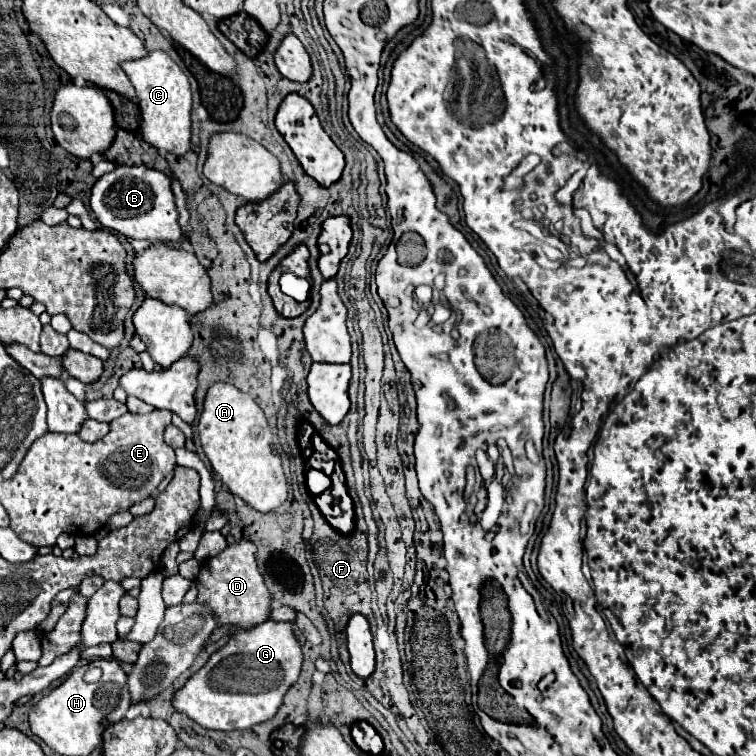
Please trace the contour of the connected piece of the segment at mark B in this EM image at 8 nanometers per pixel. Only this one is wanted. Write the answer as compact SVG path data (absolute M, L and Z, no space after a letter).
M117 166L113 172L101 176L91 188L91 210L105 228L125 238L161 242L177 242L181 238L179 214L169 178L147 166Z

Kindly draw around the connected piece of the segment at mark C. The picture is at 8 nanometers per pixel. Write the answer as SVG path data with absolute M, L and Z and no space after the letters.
M161 50L149 52L139 60L123 62L121 68L125 68L125 74L137 90L135 104L139 108L139 126L135 136L159 152L185 154L191 136L191 88L183 70Z

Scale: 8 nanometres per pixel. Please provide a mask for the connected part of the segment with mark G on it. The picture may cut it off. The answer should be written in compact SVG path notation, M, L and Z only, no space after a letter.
M261 622L253 630L233 634L221 650L211 654L207 664L175 690L173 708L209 730L253 728L277 712L283 694L299 676L301 658L301 646L289 622Z

